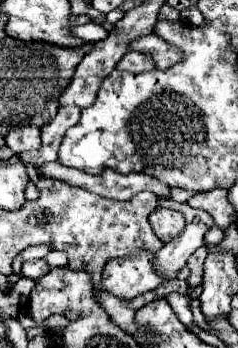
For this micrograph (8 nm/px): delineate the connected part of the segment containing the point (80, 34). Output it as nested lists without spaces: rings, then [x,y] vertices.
[[[85,24],[85,26],[75,26],[73,28],[73,36],[85,40],[85,42],[99,42],[103,38],[107,38],[107,30],[101,24]]]

